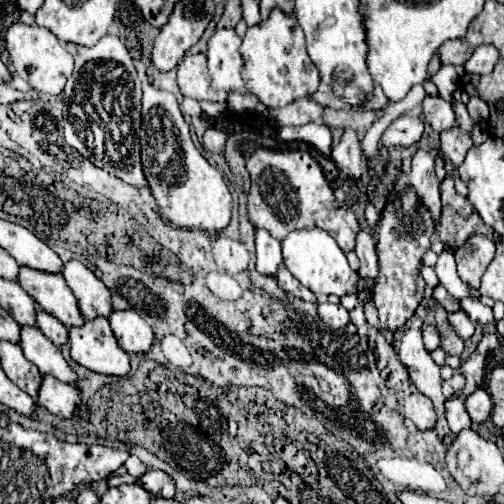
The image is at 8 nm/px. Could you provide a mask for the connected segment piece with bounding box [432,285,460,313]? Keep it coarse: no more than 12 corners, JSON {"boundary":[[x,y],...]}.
{"boundary":[[436,285],[432,297],[448,311],[460,309],[454,299],[442,285]]}

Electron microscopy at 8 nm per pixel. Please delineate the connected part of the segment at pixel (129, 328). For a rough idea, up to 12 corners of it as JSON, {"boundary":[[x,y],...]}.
{"boundary":[[114,311],[110,325],[128,353],[148,353],[152,327],[136,311]]}

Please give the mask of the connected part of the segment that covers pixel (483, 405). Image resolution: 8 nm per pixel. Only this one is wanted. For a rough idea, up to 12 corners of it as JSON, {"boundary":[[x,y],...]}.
{"boundary":[[478,387],[466,401],[466,409],[474,423],[490,417],[492,397]]}

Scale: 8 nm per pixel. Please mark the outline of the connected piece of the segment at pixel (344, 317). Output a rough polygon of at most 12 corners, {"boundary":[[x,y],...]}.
{"boundary":[[338,303],[318,305],[318,317],[334,329],[350,323],[348,311]]}

